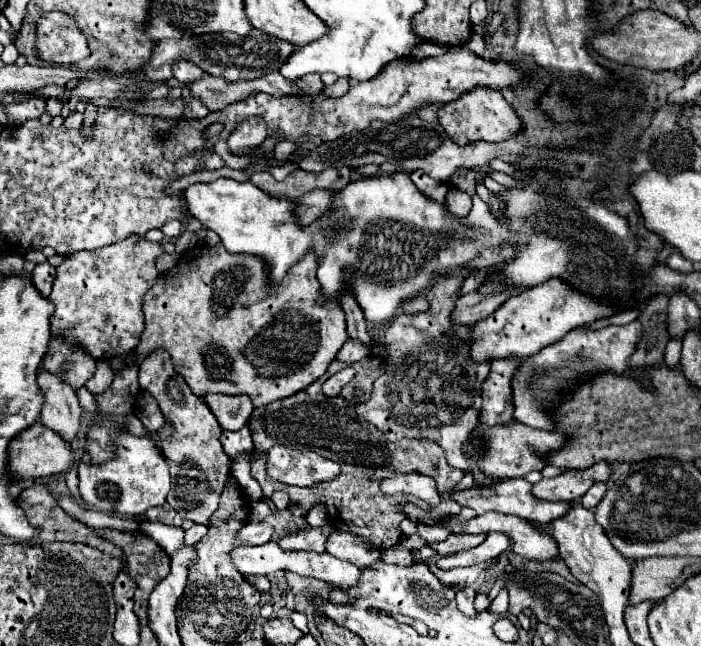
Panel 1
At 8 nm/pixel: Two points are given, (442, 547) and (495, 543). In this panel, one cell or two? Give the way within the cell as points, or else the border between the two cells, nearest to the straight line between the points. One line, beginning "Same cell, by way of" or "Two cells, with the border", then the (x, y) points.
Two cells, with the border (438, 556), (445, 556), (449, 553), (458, 553), (477, 547), (477, 545), (485, 541), (486, 534)

